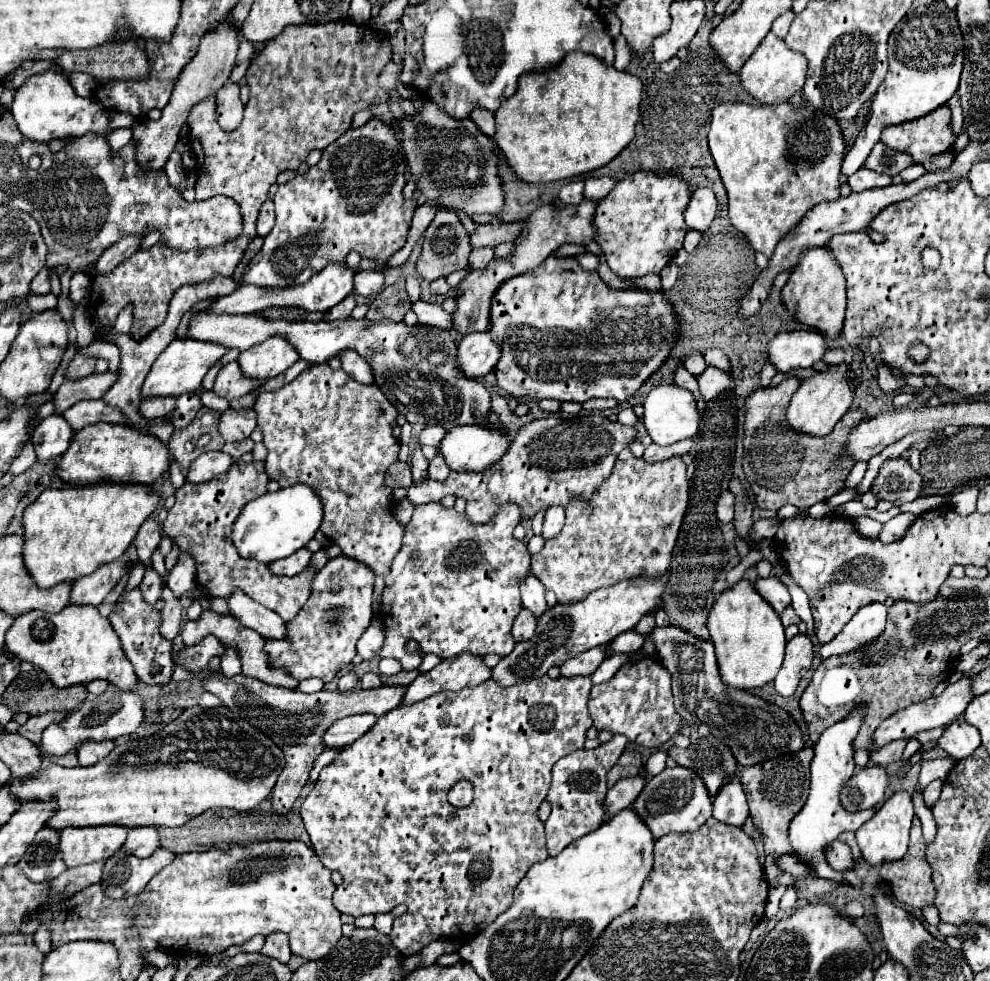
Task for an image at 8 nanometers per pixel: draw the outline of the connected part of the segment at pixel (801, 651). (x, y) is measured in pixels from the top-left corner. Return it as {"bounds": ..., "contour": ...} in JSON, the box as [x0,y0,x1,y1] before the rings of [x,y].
{"bounds":[774,634,816,698],"contour":[[[798,634],[792,640],[788,640],[784,664],[774,678],[774,686],[776,686],[776,692],[780,696],[788,698],[788,696],[794,694],[800,678],[804,678],[804,674],[810,668],[814,656],[816,654],[814,654],[812,642],[806,634]]]}

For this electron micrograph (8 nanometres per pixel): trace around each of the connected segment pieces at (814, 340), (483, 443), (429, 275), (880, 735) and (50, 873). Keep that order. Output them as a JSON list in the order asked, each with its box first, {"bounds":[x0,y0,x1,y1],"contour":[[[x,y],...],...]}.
[{"bounds":[766,330,826,374],"contour":[[[818,330],[780,332],[770,346],[766,346],[766,358],[784,374],[798,368],[812,368],[826,352],[826,340]]]},{"bounds":[440,424,508,472],"contour":[[[480,424],[452,428],[440,442],[440,454],[450,470],[472,472],[486,470],[508,450],[508,436],[498,428]]]},{"bounds":[416,210,470,282],"contour":[[[438,210],[438,214],[434,216],[434,220],[430,222],[430,226],[424,232],[424,244],[422,244],[420,258],[416,262],[416,270],[424,280],[432,282],[432,280],[436,280],[440,276],[448,276],[454,270],[466,268],[468,266],[468,254],[470,254],[468,232],[462,226],[462,222],[456,216],[456,212]]]},{"bounds":[868,678,972,754],"contour":[[[962,678],[956,684],[950,684],[940,696],[928,698],[924,702],[918,702],[918,704],[912,704],[904,710],[898,710],[896,714],[882,720],[882,724],[872,732],[872,748],[868,752],[872,754],[872,752],[878,752],[880,748],[884,748],[886,744],[890,744],[894,740],[908,740],[918,732],[934,730],[934,726],[948,726],[966,710],[970,700],[972,700],[972,696],[968,696],[968,678]]]},{"bounds":[16,828,66,882],"contour":[[[42,828],[16,866],[32,882],[44,882],[60,876],[66,868],[58,854],[58,834]]]}]

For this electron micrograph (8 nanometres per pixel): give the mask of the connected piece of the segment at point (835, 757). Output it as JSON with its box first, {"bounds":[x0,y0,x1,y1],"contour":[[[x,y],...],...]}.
{"bounds":[788,704,874,882],"contour":[[[858,704],[848,712],[848,716],[830,728],[826,728],[820,736],[820,740],[814,744],[814,758],[810,766],[810,794],[802,810],[792,818],[790,828],[788,828],[788,838],[792,844],[794,854],[806,862],[820,878],[836,880],[842,882],[842,874],[832,870],[830,864],[826,862],[824,850],[830,842],[834,842],[842,832],[846,830],[858,830],[866,820],[872,818],[874,807],[864,812],[848,812],[842,802],[840,802],[840,792],[844,784],[852,778],[854,772],[854,748],[852,742],[858,736],[862,724],[864,724],[864,714],[866,714],[866,704]]]}

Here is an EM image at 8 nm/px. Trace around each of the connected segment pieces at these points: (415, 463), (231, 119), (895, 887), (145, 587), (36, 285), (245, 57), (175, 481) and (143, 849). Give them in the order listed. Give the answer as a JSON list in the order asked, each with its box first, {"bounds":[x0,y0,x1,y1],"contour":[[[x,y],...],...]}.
[{"bounds":[410,448,428,486],"contour":[[[420,448],[414,450],[412,458],[410,458],[410,466],[412,466],[412,484],[418,486],[422,484],[428,476],[426,476],[426,468],[428,468],[428,460],[422,456]]]},{"bounds":[216,80,242,132],"contour":[[[230,80],[220,88],[216,94],[216,114],[218,114],[218,124],[222,130],[232,132],[240,126],[242,122],[242,102],[238,98],[238,84],[232,84]]]},{"bounds":[880,816,934,908],"contour":[[[914,816],[912,834],[910,834],[910,848],[902,860],[886,862],[880,868],[880,880],[890,884],[894,898],[912,906],[922,908],[924,904],[934,902],[934,884],[928,862],[924,860],[924,836],[920,818]]]},{"bounds":[140,568,164,604],"contour":[[[148,568],[146,574],[144,574],[144,580],[140,584],[140,590],[144,594],[144,600],[148,604],[156,604],[160,600],[160,594],[162,594],[162,588],[164,588],[164,580],[162,576],[154,570],[154,568]]]},{"bounds":[30,268,50,294],"contour":[[[44,268],[44,270],[40,270],[40,272],[36,274],[36,278],[34,278],[32,284],[30,284],[30,290],[32,290],[34,294],[48,294],[48,292],[50,292],[48,274],[50,274],[48,268]]]},{"bounds":[236,40,254,63],"contour":[[[242,40],[242,42],[240,42],[240,50],[238,50],[236,63],[250,62],[252,56],[254,56],[254,44],[248,42],[248,40]]]},{"bounds":[169,458,186,490],"contour":[[[172,458],[169,472],[170,472],[169,479],[171,480],[174,488],[176,490],[179,489],[185,483],[186,480],[185,480],[184,475],[181,473],[180,469],[178,467],[178,463],[176,462],[176,460],[174,458]]]},{"bounds":[124,828,160,856],"contour":[[[130,828],[128,838],[124,842],[124,850],[134,856],[150,856],[160,846],[160,838],[156,828]]]}]

